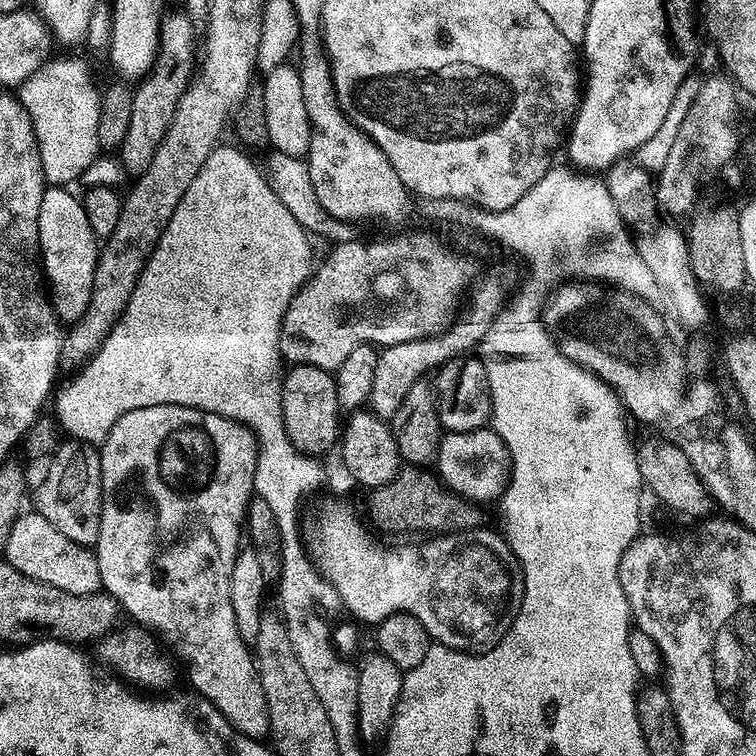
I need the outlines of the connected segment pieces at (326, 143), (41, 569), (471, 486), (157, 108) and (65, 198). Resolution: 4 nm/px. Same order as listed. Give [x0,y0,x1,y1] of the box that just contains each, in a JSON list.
[[298,56,412,226],[2,513,101,594],[434,426,506,502],[118,11,198,174],[38,186,98,326]]

